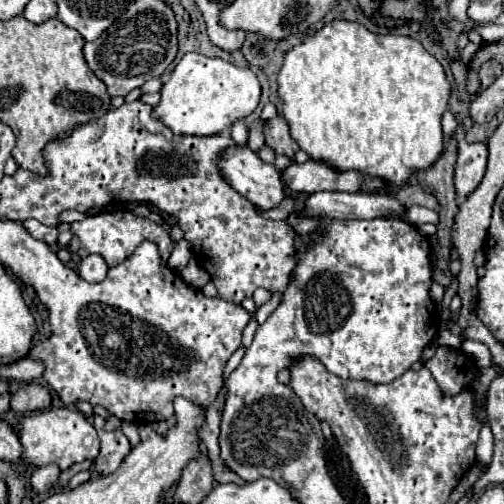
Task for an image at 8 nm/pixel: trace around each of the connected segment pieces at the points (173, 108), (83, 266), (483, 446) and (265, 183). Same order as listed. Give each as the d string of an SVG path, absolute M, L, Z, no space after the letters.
M187 53L173 69L171 79L163 85L161 103L153 109L153 117L179 135L221 135L229 131L235 121L251 115L259 99L261 83L251 69L201 53Z
M89 255L89 257L81 259L81 263L79 263L79 275L81 275L81 279L85 279L89 283L103 281L107 275L107 269L109 267L101 255Z
M487 421L481 423L481 437L479 437L479 443L477 443L477 459L481 463L491 463L491 457L493 457L493 433L491 433L491 427L487 425Z
M237 145L237 147L227 149L225 155L223 155L221 161L219 161L219 167L221 167L223 177L225 177L247 201L251 201L251 203L253 203L255 207L259 207L259 209L265 209L265 211L275 209L275 207L283 201L283 197L285 197L285 195L283 195L283 181L281 181L279 171L277 171L273 165L263 163L263 161L259 159L259 155L253 153L247 145L245 145L245 147Z

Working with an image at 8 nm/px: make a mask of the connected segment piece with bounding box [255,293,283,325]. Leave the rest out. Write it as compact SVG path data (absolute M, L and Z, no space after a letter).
M273 293L273 297L265 303L265 305L261 305L259 307L259 311L255 313L255 321L261 325L261 323L265 323L265 319L277 309L277 305L279 305L279 301L281 301L281 297L283 297L283 293Z

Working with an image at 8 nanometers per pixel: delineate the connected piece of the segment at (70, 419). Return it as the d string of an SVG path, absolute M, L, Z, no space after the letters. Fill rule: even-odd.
M55 407L49 411L35 411L31 415L23 415L19 419L17 435L21 435L21 445L23 445L21 459L31 467L43 467L49 463L57 463L61 471L67 471L73 463L95 459L99 453L97 431L87 421L87 417L77 409ZM87 435L89 435L89 443L87 443Z

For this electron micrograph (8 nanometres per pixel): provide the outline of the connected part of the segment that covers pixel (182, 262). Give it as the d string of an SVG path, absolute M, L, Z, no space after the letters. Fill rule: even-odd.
M181 239L181 241L175 243L175 249L173 249L167 265L169 265L173 271L179 273L179 271L189 263L191 257L193 257L193 253L191 253L191 243L185 241L185 239Z

